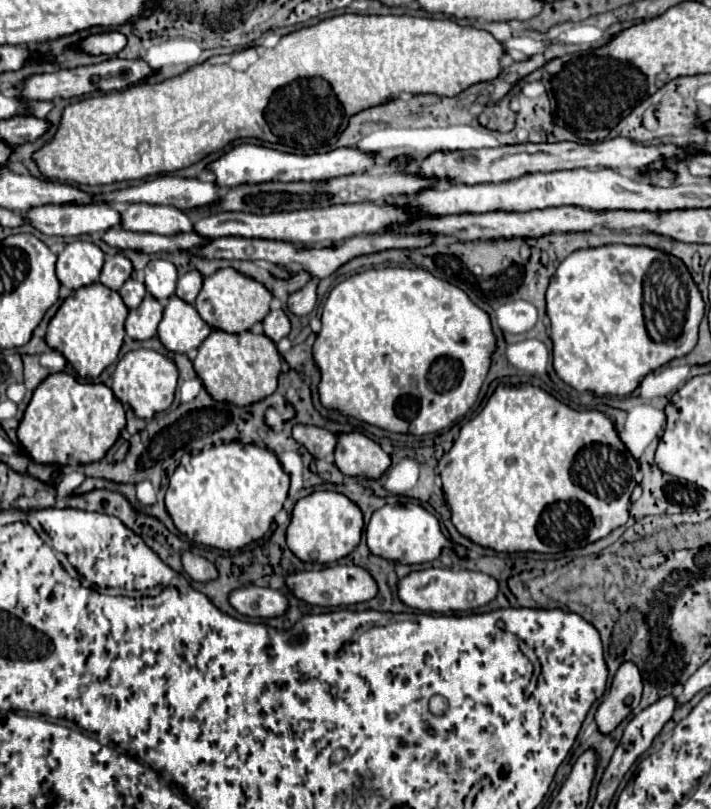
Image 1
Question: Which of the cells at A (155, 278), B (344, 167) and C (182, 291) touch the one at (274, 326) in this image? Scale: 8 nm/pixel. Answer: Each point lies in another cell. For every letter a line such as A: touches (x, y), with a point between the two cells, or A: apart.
A: apart
B: apart
C: apart

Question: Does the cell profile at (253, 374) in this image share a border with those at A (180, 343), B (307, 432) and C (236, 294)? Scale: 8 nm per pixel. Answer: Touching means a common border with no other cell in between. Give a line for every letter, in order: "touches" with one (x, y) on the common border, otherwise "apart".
A: touches (204, 339)
B: apart
C: touches (232, 332)

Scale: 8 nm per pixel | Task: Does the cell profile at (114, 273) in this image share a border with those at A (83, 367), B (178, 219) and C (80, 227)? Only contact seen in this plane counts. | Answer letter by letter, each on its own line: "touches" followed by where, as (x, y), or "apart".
A: touches (107, 287)
B: apart
C: apart

